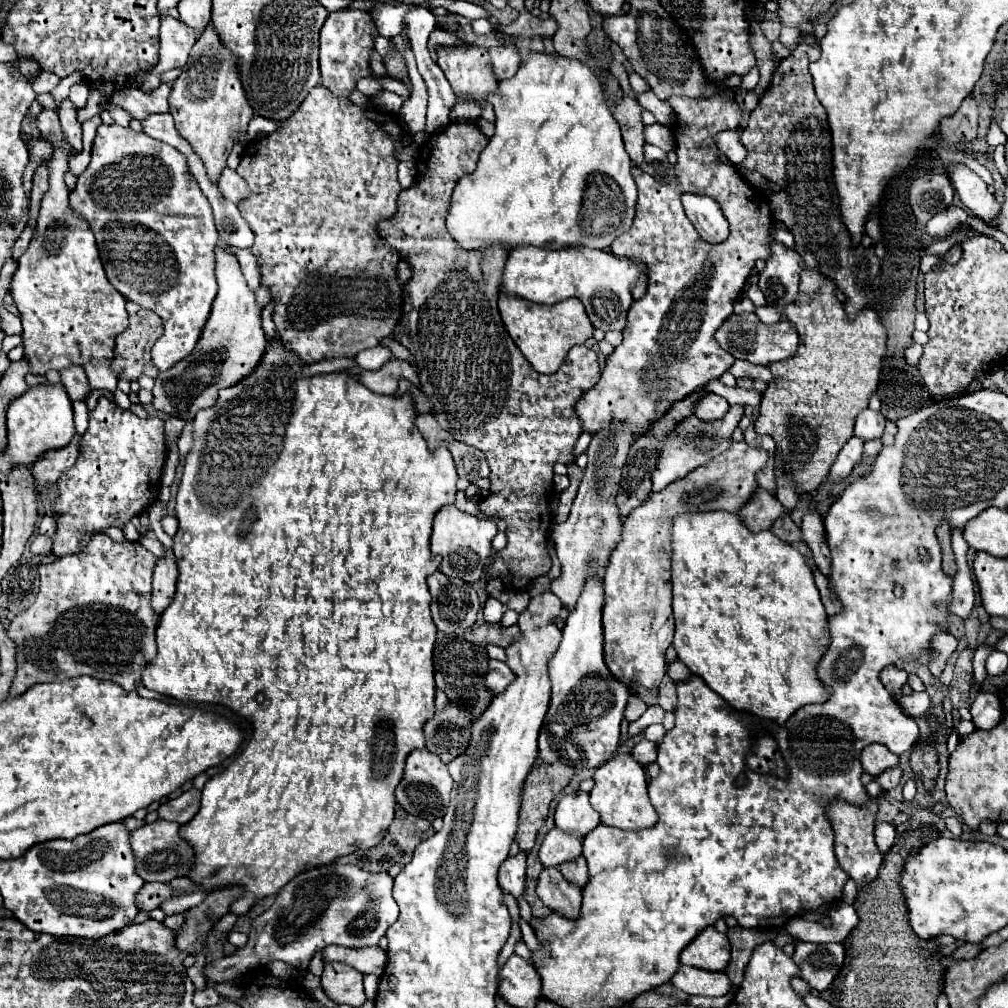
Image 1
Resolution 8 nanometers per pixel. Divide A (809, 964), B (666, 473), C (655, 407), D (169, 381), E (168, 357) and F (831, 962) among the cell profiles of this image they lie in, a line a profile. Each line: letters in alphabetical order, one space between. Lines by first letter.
A F
B
C
D
E

